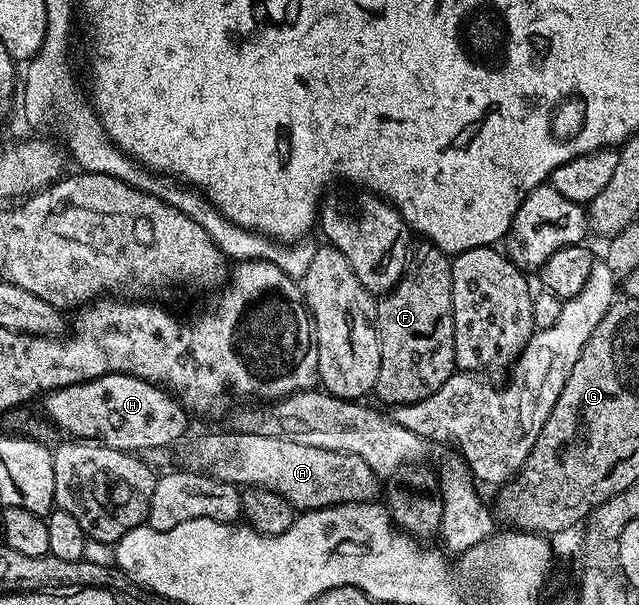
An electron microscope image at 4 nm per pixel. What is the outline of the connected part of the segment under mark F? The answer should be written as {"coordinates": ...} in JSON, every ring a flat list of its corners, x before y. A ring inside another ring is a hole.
{"coordinates":[[420,243,397,283,376,303,380,366,374,390,388,407,413,405,434,395,457,372,454,355,452,262,437,245]]}

